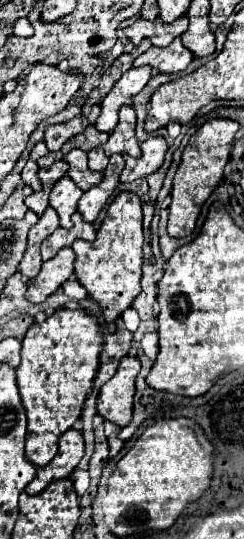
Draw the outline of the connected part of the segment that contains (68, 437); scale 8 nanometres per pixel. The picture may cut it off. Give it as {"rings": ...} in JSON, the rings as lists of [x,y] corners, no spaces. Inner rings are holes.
{"rings":[[[68,429],[60,437],[58,445],[60,445],[60,449],[58,449],[56,457],[50,461],[50,465],[40,467],[36,471],[36,479],[32,479],[32,483],[26,487],[28,495],[42,493],[56,479],[66,479],[80,463],[82,455],[84,455],[84,439],[82,439],[80,431]]]}

